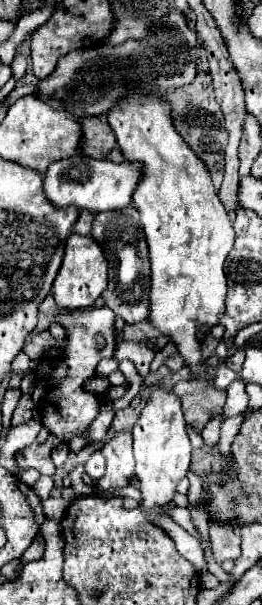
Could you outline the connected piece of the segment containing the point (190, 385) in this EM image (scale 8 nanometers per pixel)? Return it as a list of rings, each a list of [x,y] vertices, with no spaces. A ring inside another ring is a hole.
[[[197,374],[193,380],[183,380],[173,388],[183,404],[185,424],[191,426],[197,434],[203,432],[211,416],[223,414],[227,390],[215,388],[213,378],[215,376],[211,374]]]

